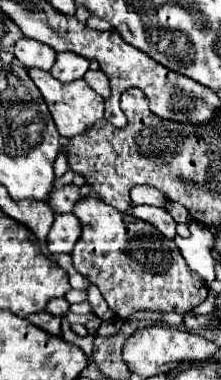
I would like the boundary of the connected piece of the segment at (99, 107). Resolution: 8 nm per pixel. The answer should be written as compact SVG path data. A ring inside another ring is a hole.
M30 68L28 70L30 78L34 80L34 84L38 86L38 90L42 92L48 108L50 108L50 114L56 122L56 128L60 132L62 138L72 138L80 132L86 132L88 128L92 128L92 124L96 124L98 120L104 118L104 98L100 94L96 94L86 80L74 80L74 82L68 82L68 84L62 84L60 80L56 80L50 72L44 72L44 70L36 70L36 68Z

